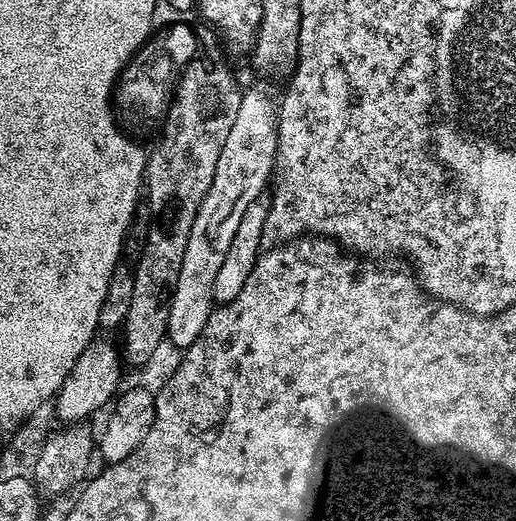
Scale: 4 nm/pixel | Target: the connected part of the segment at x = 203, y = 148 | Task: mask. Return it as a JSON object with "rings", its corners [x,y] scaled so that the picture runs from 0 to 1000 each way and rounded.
{"rings":[[[382,106],[364,127],[353,136],[349,154],[333,180],[333,194],[328,198],[324,225],[314,234],[318,257],[310,263],[310,273],[302,278],[302,288],[291,294],[279,321],[279,363],[283,365],[283,395],[289,401],[289,455],[283,459],[283,474],[275,482],[271,495],[260,511],[260,566],[252,574],[252,597],[244,597],[244,612],[236,626],[240,639],[240,662],[236,660],[236,693],[242,702],[279,701],[310,670],[310,660],[320,660],[326,645],[326,591],[333,580],[333,553],[341,547],[345,528],[353,520],[353,489],[360,489],[360,459],[368,459],[368,436],[376,436],[376,413],[384,413],[384,397],[391,397],[391,382],[399,382],[399,367],[407,367],[407,351],[415,351],[415,328],[422,322],[422,305],[430,299],[430,282],[438,276],[438,267],[446,261],[446,251],[453,246],[453,228],[461,223],[465,203],[465,182],[469,163],[457,157],[457,148],[426,117],[417,117],[411,109]]]}

